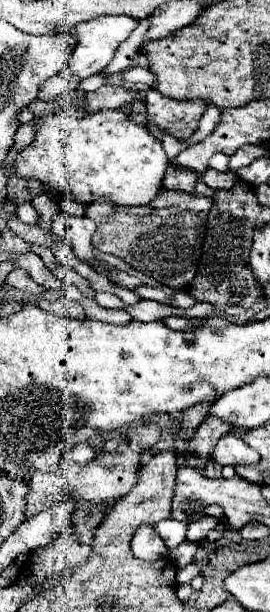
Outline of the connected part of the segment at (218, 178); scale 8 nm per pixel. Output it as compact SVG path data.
M212 167L206 169L206 175L200 177L208 187L212 189L230 189L230 185L234 185L238 181L238 175L232 173L232 171L226 171L226 173L220 173Z

